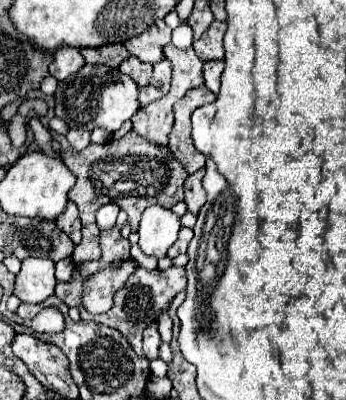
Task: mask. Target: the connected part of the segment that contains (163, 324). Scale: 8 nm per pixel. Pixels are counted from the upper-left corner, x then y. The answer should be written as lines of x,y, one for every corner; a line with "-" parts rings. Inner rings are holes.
161,311
159,319
157,319
157,325
159,325
161,341
163,341
163,343
169,343
169,341
171,341
171,319
169,319
167,311

